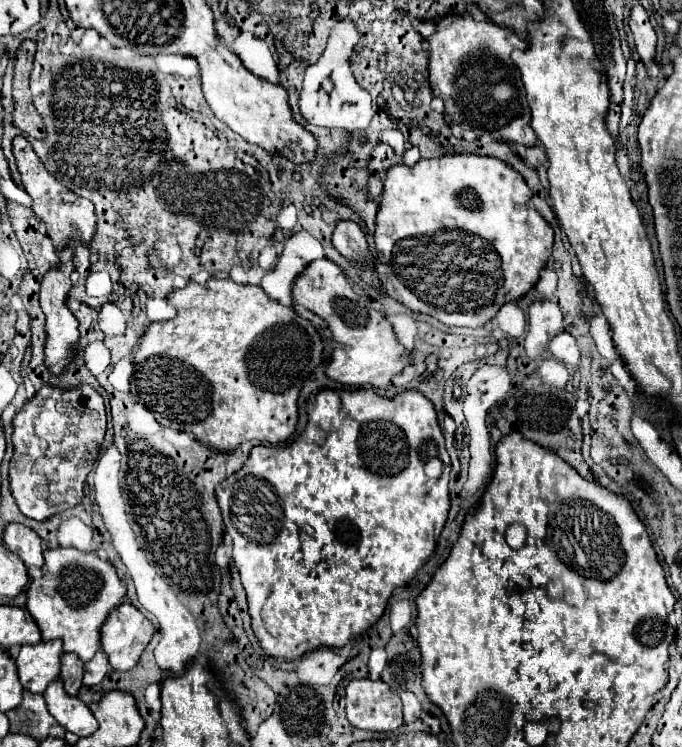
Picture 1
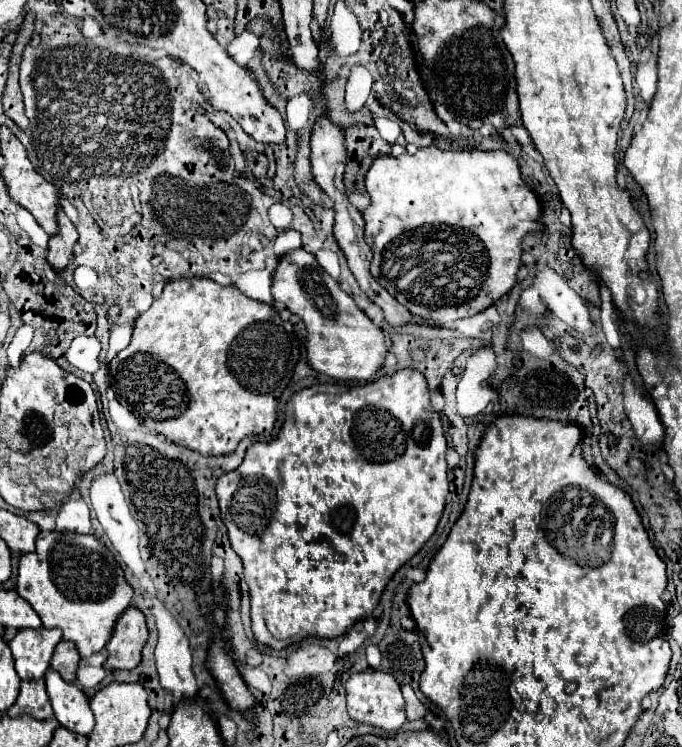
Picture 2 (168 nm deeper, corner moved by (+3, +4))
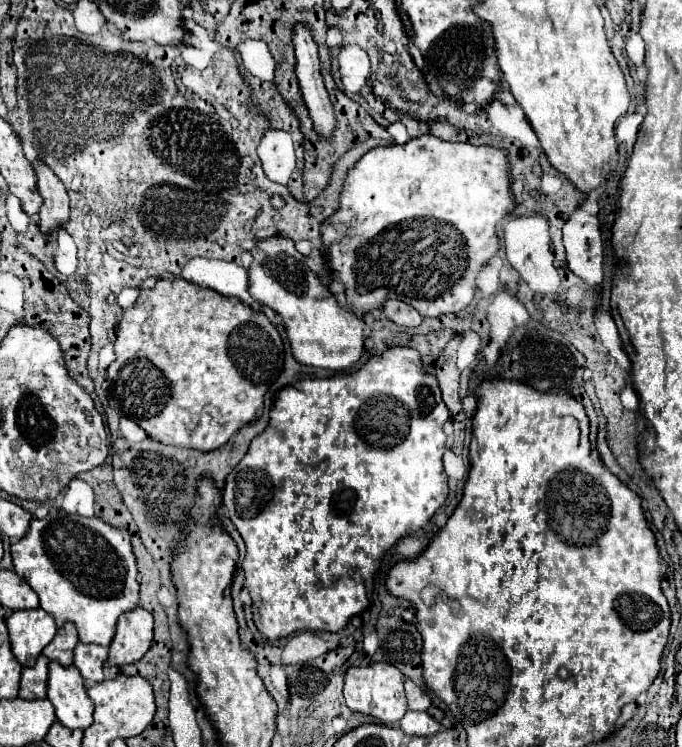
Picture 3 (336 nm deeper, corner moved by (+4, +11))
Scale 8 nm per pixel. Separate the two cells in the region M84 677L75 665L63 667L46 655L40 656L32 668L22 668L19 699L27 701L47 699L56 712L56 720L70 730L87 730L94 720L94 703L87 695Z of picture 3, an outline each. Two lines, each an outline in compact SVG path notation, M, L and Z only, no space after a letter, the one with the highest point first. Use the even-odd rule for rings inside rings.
M42 655L32 668L22 668L19 699L27 701L47 699L49 661L46 655Z
M49 661L47 700L53 704L56 720L70 730L87 730L94 720L94 703L87 695L83 682L84 677L75 665L63 667L57 661Z

